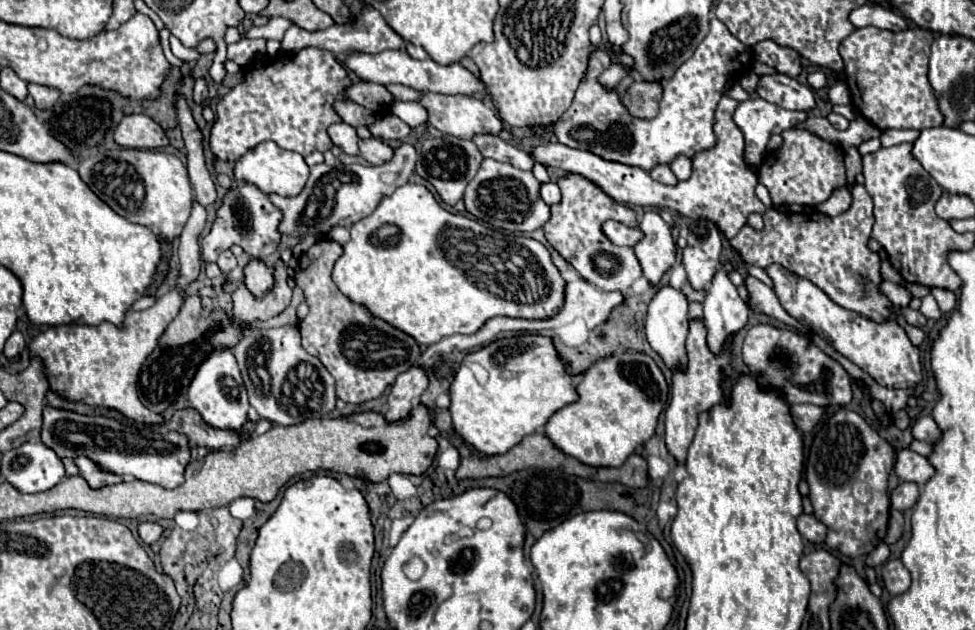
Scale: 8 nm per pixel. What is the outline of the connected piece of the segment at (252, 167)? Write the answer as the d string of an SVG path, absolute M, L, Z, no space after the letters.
M261 142L255 148L251 148L237 164L235 164L235 178L241 182L251 182L259 186L259 190L267 194L279 194L279 196L297 196L307 178L309 178L309 166L305 164L303 156L297 152L289 152L279 148L275 142Z

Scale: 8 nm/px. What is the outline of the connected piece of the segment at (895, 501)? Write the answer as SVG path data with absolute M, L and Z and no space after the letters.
M913 482L899 484L891 494L891 506L897 510L907 510L907 508L915 506L917 498L919 498L919 486L917 484L913 484Z

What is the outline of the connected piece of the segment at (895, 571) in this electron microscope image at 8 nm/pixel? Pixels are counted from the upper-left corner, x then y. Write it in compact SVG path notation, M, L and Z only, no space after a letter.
M889 560L883 566L883 582L885 582L885 588L889 590L891 596L899 596L899 594L903 594L903 592L909 590L909 586L911 586L911 574L903 566L901 560Z

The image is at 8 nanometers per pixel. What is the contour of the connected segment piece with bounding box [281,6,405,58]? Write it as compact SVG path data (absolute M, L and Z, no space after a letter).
M365 8L361 12L361 16L357 18L355 24L343 24L343 26L337 26L333 24L331 28L327 30L321 30L321 32L307 32L299 26L291 26L287 32L285 32L285 38L281 42L283 50L287 54L293 54L295 50L301 50L303 46L323 46L325 50L331 50L337 58L345 58L347 54L353 54L353 52L365 52L365 54L379 54L383 50L405 50L405 40L387 26L387 22L383 20L383 16L375 10L375 8Z

